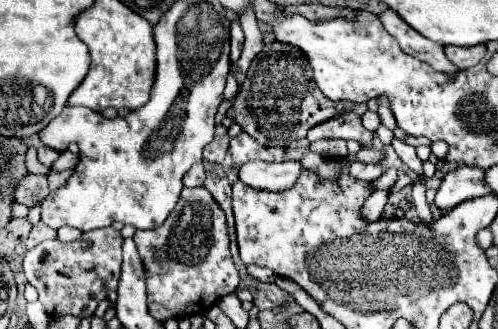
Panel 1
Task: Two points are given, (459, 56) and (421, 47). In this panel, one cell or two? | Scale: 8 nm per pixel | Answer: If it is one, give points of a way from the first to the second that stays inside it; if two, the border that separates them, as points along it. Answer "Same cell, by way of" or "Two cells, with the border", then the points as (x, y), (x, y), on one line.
Two cells, with the border (445, 45), (443, 49), (444, 54), (448, 57), (448, 60), (452, 61), (452, 64), (455, 64), (459, 68), (459, 70)

